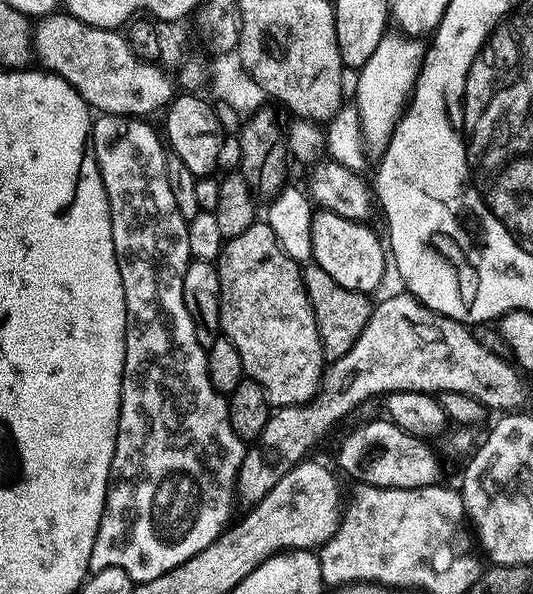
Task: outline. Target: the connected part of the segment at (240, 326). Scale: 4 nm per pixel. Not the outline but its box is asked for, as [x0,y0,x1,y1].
[216,221,326,408]

